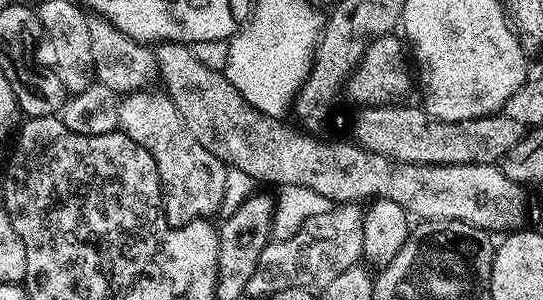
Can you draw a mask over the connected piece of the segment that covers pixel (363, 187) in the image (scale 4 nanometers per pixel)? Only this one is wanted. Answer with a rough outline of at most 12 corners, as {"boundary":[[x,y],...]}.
{"boundary":[[186,43],[154,49],[200,147],[273,187],[527,224],[498,165],[417,165],[264,115]]}

